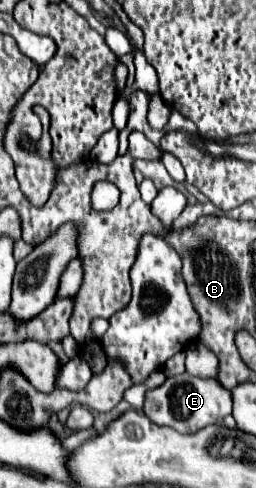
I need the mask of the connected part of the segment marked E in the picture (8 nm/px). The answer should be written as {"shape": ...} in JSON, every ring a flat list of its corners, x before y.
{"shape":[[181,373,167,377,161,387,147,393,143,413,157,425,173,427,179,433,197,433,205,425,219,423,231,413,231,391,225,391,217,379,201,379,189,373]]}

